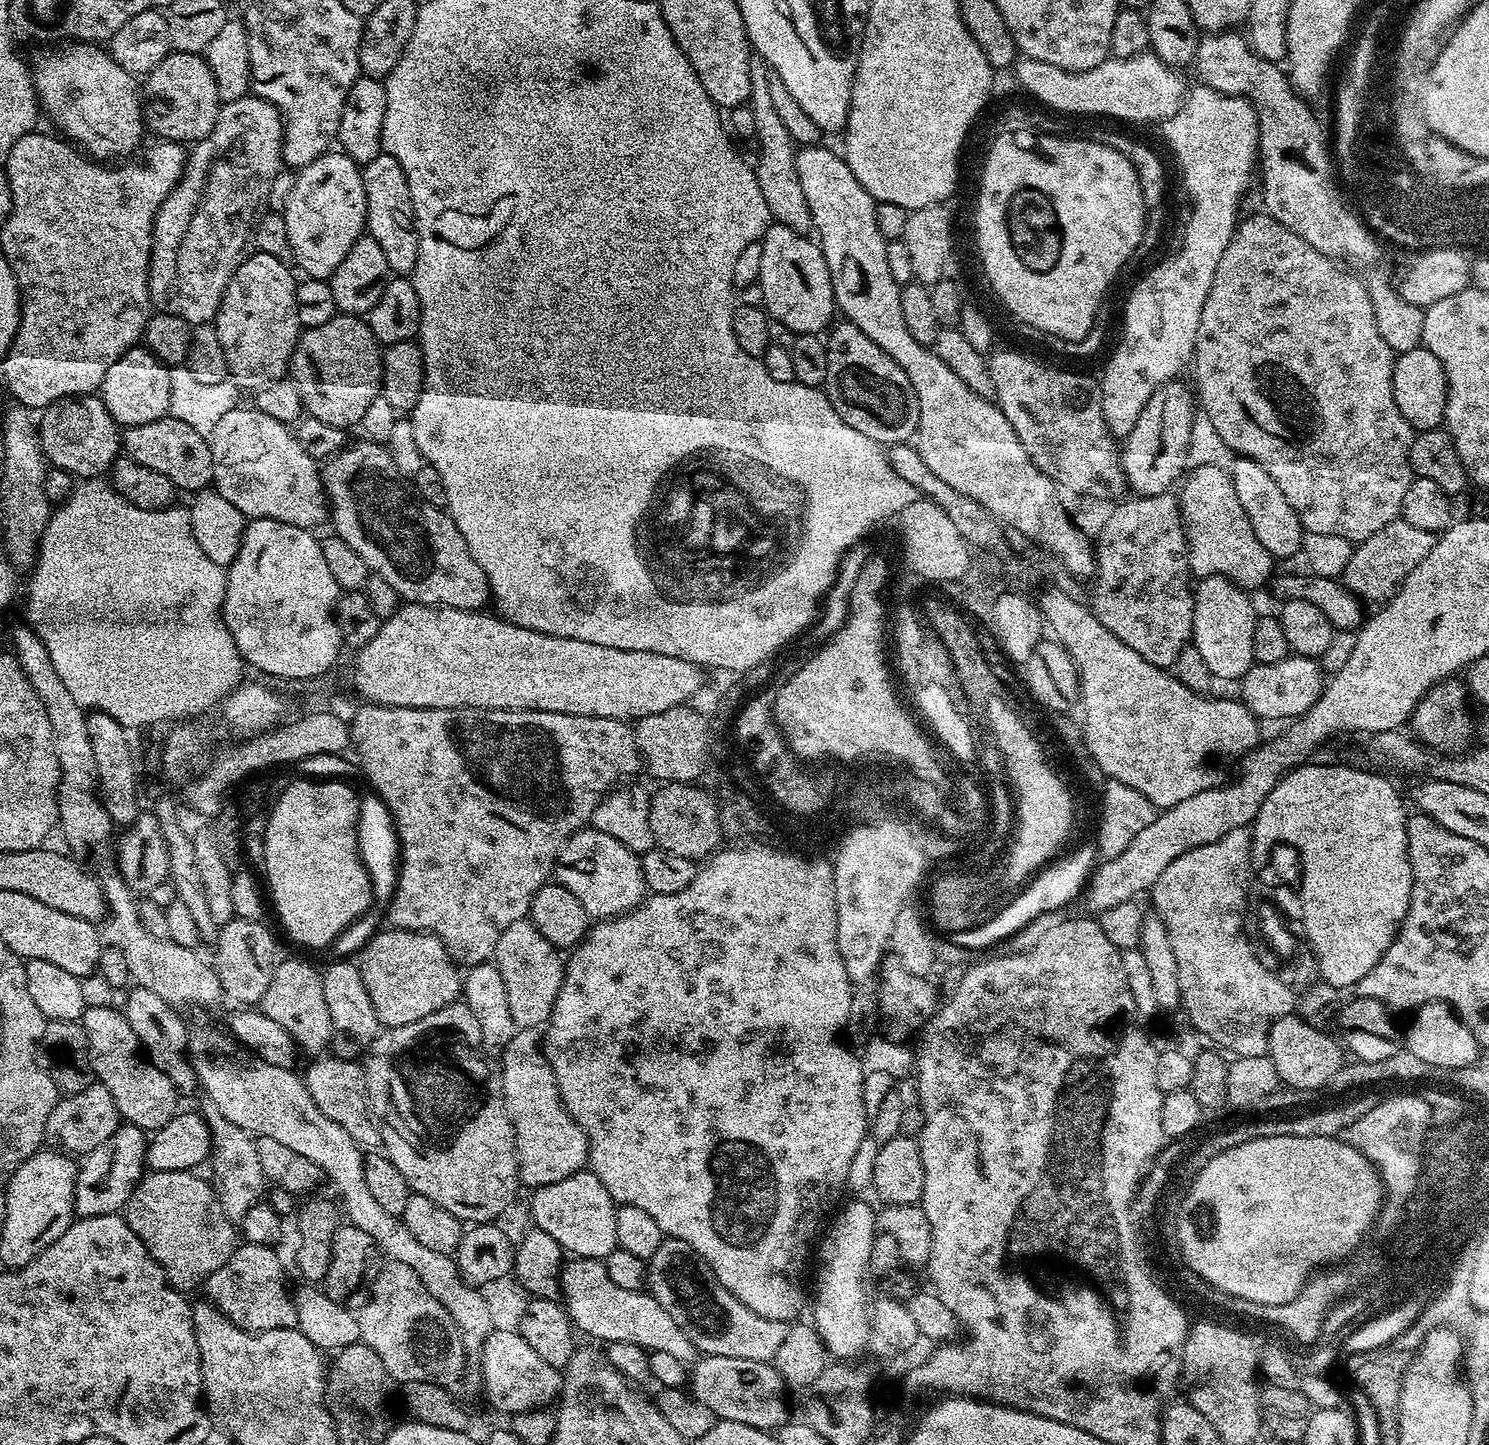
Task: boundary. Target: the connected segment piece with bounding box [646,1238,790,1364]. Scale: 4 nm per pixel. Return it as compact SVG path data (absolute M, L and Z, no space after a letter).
M665 1238L646 1263L647 1291L670 1318L686 1330L686 1338L694 1342L697 1353L722 1358L750 1358L750 1362L763 1364L775 1361L778 1346L782 1346L788 1333L789 1321L762 1318L762 1314L754 1314L754 1310L742 1306L742 1302L718 1282L711 1266L689 1244Z

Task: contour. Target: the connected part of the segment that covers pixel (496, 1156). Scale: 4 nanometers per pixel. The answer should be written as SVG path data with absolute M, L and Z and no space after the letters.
M457 1002L448 1004L442 1010L434 1010L434 1014L426 1014L426 1018L418 1018L418 1022L406 1022L406 1026L384 1028L380 1035L368 1045L362 1060L364 1089L368 1091L370 1111L376 1123L380 1125L383 1155L388 1156L390 1162L394 1162L394 1166L398 1166L402 1178L408 1180L408 1186L415 1195L430 1198L430 1202L438 1202L442 1210L450 1210L454 1218L467 1222L469 1225L499 1221L501 1219L499 1216L515 1202L516 1191L521 1191L522 1188L516 1157L514 1126L506 1110L500 1070L496 1066L484 1068L484 1052L486 1053L486 1045L482 1038L482 1030L478 1030L478 1018L470 1014L470 1010L463 1002Z

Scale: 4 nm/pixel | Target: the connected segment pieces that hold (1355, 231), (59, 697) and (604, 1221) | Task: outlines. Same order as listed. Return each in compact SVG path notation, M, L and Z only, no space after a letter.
M1229 30L1227 32L1209 32L1207 34L1201 35L1200 41L1198 42L1198 54L1194 61L1194 69L1200 75L1199 83L1205 88L1213 88L1214 90L1226 94L1227 96L1243 96L1244 99L1249 100L1253 106L1256 107L1256 111L1260 117L1260 150L1258 153L1258 184L1264 187L1264 208L1263 211L1267 215L1273 216L1278 222L1282 222L1282 226L1286 226L1286 230L1294 230L1294 234L1298 234L1298 238L1302 238L1302 242L1310 242L1310 246L1314 246L1314 250L1318 250L1318 254L1326 254L1332 257L1333 260L1337 262L1345 262L1344 260L1349 260L1353 264L1351 267L1353 269L1359 270L1362 273L1362 279L1364 284L1368 287L1368 293L1370 298L1374 302L1374 318L1378 318L1378 330L1382 334L1383 340L1386 341L1386 346L1390 346L1390 350L1397 354L1401 352L1409 352L1415 348L1421 347L1422 344L1422 322L1424 321L1424 309L1414 306L1410 302L1406 302L1406 298L1400 296L1399 291L1394 287L1394 276L1387 272L1386 269L1380 265L1380 246L1382 246L1381 241L1377 239L1375 235L1365 225L1362 223L1361 217L1357 215L1355 211L1350 207L1348 209L1348 204L1344 201L1345 193L1342 191L1340 193L1340 188L1336 185L1336 176L1332 173L1332 168L1334 169L1334 156L1330 151L1330 144L1324 141L1324 128L1320 125L1320 120L1318 117L1312 113L1312 108L1307 99L1301 96L1299 92L1296 91L1292 86L1291 79L1283 67L1279 63L1273 62L1271 60L1263 60L1257 52L1252 51L1252 46L1248 42L1247 35L1241 34L1239 36L1239 31Z
M27 623L16 625L11 634L12 650L22 666L23 672L34 687L35 693L42 699L50 717L51 733L54 734L55 754L60 768L59 790L57 792L57 819L60 831L73 855L83 856L88 850L100 849L110 838L114 825L98 797L98 768L88 736L87 711L78 706L71 697L70 690L63 685L62 678L50 659L45 643Z
M581 1170L562 1182L535 1189L532 1195L532 1221L535 1227L546 1230L565 1253L581 1260L605 1261L615 1250L618 1238L616 1225L617 1203L590 1170Z

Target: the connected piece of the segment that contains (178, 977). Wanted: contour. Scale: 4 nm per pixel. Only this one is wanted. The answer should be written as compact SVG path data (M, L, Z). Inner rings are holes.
M106 870L99 875L98 881L103 890L107 912L102 926L103 941L122 950L131 979L139 987L154 990L158 998L173 1006L212 1004L216 999L221 999L220 979L215 967L209 961L207 964L197 949L178 946L173 940L154 938L154 934L149 934L146 926L142 926L137 893L132 891L123 876Z

